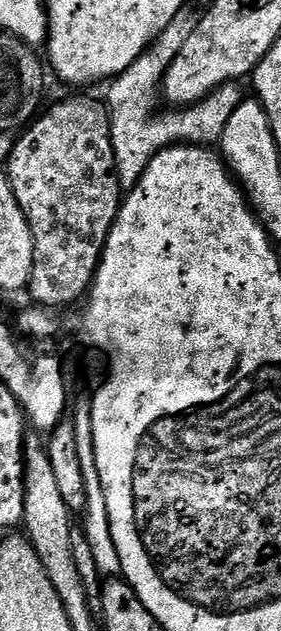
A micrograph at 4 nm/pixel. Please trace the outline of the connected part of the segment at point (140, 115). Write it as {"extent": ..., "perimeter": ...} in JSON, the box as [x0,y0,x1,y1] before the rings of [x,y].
{"extent":[107,16,243,188],"perimeter":[[[179,16],[158,36],[157,41],[146,49],[144,54],[119,75],[112,79],[107,97],[109,123],[111,124],[111,140],[117,161],[117,178],[122,187],[132,188],[143,176],[149,166],[149,161],[161,150],[178,144],[192,144],[194,146],[208,147],[210,144],[220,143],[223,128],[227,128],[227,120],[231,120],[231,112],[239,108],[243,101],[240,85],[229,82],[213,90],[201,102],[193,106],[174,109],[173,114],[153,114],[153,109],[159,102],[161,83],[165,81],[167,68],[179,56],[179,48],[187,44],[187,36],[191,36],[195,25],[191,17]]]}

